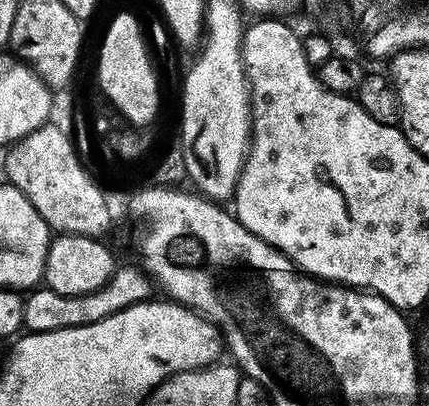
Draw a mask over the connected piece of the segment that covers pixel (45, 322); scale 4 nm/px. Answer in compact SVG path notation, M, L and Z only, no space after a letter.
M116 266L115 274L112 275L110 281L105 285L101 285L101 289L97 289L88 295L62 295L45 285L32 290L23 300L25 305L24 328L28 332L33 332L89 325L93 321L101 321L105 317L113 317L113 313L117 313L121 309L129 309L138 303L148 302L152 298L153 284L142 266L134 266Z

